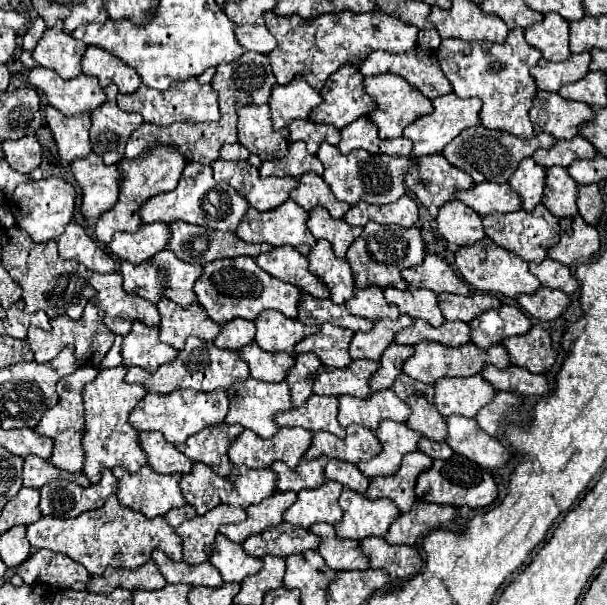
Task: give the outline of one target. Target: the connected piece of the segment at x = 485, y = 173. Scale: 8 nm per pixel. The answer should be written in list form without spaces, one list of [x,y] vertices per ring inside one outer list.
[[[473,126],[471,130],[463,130],[463,134],[459,134],[459,138],[453,138],[447,144],[447,150],[443,150],[443,156],[451,164],[457,164],[457,168],[471,174],[475,182],[489,180],[489,182],[503,184],[511,178],[511,174],[515,172],[517,164],[523,158],[531,156],[537,148],[553,146],[553,142],[555,142],[555,138],[547,132],[541,132],[541,134],[533,136],[531,140],[523,140],[523,138],[515,138],[513,134],[507,134],[503,130],[489,130],[485,126]]]

